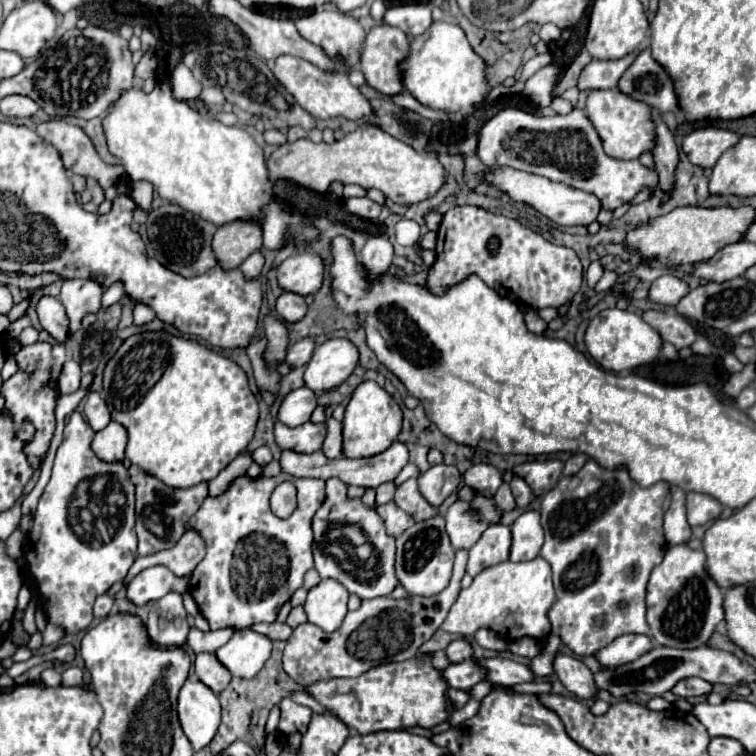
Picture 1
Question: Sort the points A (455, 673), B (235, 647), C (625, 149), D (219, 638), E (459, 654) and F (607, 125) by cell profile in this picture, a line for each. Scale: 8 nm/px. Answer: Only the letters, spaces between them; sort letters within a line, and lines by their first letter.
A
B
C F
D
E

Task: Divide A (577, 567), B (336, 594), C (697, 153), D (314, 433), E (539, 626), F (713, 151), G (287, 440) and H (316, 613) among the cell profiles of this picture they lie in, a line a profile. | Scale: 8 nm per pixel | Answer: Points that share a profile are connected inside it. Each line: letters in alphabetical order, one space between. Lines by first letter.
A
B H
C F
D G
E

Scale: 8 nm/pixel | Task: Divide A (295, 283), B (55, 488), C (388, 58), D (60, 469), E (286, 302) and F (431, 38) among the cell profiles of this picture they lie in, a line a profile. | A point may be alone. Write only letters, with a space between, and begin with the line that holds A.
A
B D
C
E
F

